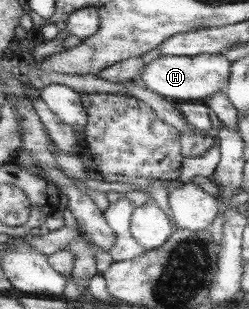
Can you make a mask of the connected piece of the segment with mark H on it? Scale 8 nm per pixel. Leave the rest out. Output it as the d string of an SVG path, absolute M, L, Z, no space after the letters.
M201 54L191 57L159 55L155 60L143 66L143 72L137 82L153 93L163 95L168 101L192 101L192 99L207 99L217 92L224 91L229 79L230 63L221 54Z

